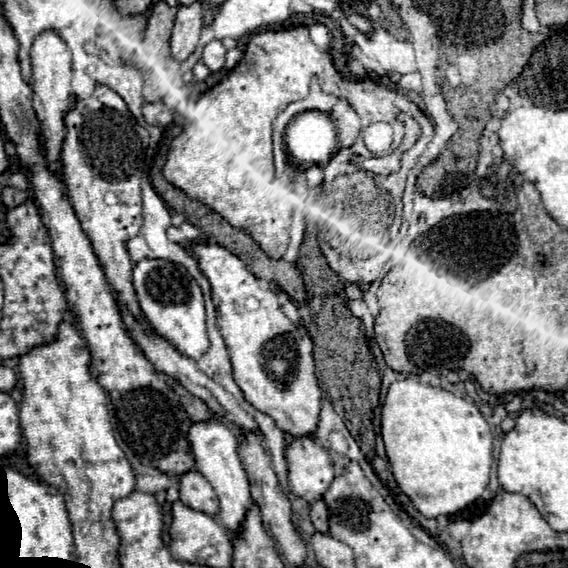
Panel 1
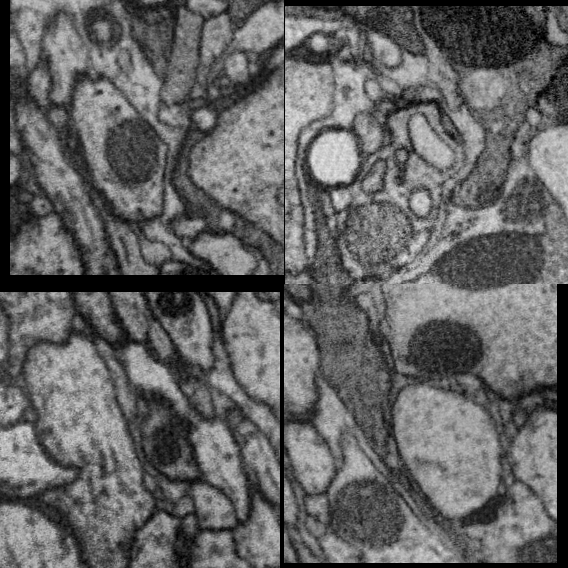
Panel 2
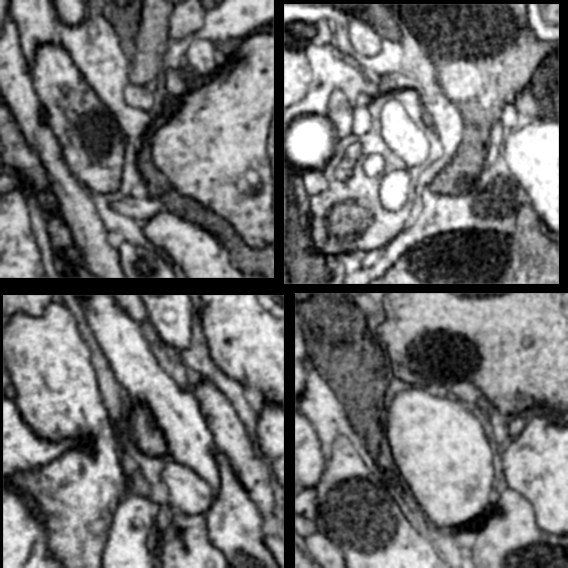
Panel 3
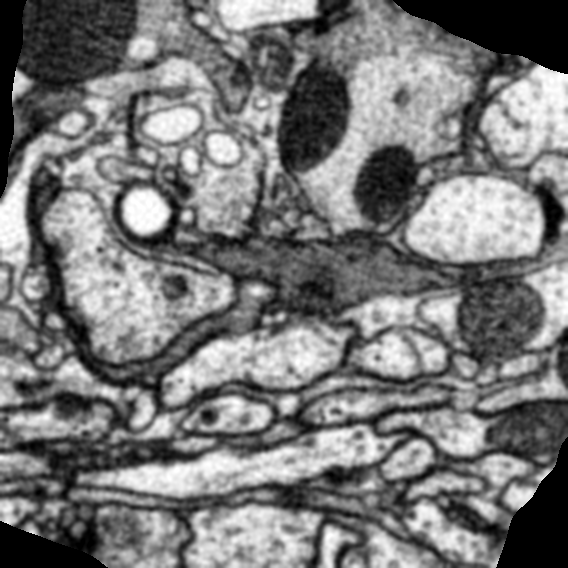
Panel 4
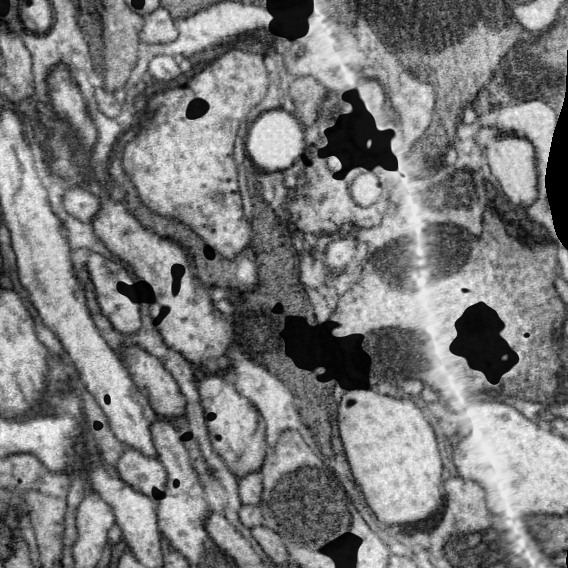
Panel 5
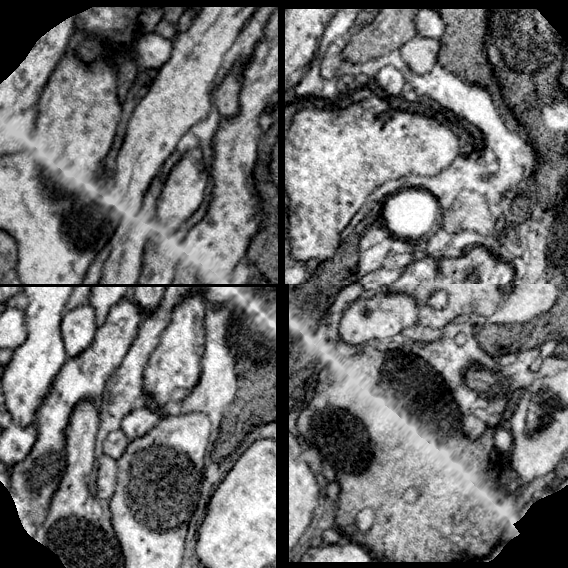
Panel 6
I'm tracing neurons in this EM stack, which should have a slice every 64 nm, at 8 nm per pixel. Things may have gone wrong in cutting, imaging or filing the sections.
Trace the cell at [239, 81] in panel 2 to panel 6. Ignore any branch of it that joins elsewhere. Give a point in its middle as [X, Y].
[390, 80]

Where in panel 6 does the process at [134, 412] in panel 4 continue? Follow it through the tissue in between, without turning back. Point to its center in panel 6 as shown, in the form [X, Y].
[226, 102]

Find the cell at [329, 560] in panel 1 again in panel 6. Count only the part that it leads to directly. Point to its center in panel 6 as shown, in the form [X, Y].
[107, 475]

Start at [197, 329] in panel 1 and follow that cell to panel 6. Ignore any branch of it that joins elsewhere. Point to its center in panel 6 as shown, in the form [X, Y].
[183, 194]

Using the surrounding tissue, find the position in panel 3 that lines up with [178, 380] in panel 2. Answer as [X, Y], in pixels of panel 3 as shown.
[159, 365]

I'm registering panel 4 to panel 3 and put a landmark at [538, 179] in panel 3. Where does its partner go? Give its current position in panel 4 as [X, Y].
[264, 13]

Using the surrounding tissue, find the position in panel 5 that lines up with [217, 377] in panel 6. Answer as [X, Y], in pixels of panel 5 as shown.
[265, 393]

